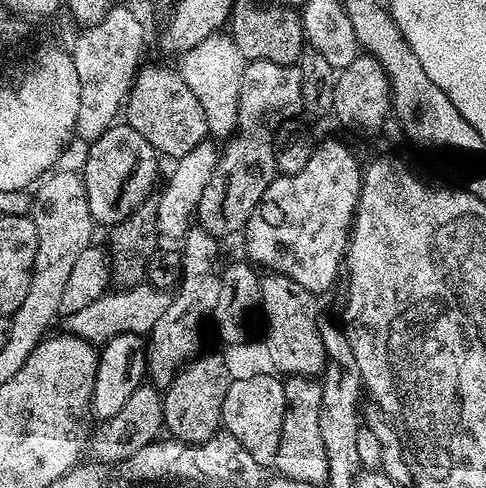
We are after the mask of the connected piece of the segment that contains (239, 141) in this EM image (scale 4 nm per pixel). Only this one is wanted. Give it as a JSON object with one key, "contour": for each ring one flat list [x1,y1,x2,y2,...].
{"contour":[[249,61,240,82,240,98,238,99,238,127,234,135,225,141,226,149,222,148,218,157,218,164,212,174,211,181,200,197,196,211,197,227,202,228,212,237,222,238,233,232,241,233,246,227,248,218,252,218,252,210,264,198,264,190,273,182,278,167,274,157,274,133,281,124,303,115,302,107,302,79,297,66,276,65,270,61]]}

